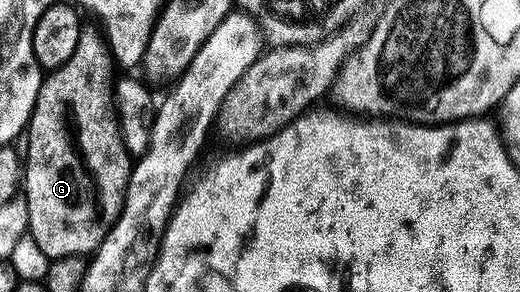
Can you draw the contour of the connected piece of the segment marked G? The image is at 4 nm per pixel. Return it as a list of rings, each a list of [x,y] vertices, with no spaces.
[[[90,27],[85,28],[80,37],[80,42],[76,46],[70,59],[67,59],[66,63],[63,63],[63,65],[57,69],[51,70],[51,72],[41,80],[36,106],[32,112],[32,117],[28,120],[28,128],[26,130],[28,153],[26,149],[22,196],[25,201],[27,201],[29,209],[28,233],[36,240],[38,247],[42,247],[42,251],[46,251],[49,259],[55,259],[57,257],[78,257],[95,253],[96,248],[99,247],[102,239],[108,233],[108,228],[116,222],[116,216],[118,216],[120,209],[124,206],[124,192],[128,187],[128,180],[132,174],[134,161],[128,149],[124,146],[124,137],[120,134],[120,123],[114,108],[114,76],[112,77],[114,58],[112,50],[109,49],[107,40],[102,39],[101,34],[97,32],[97,30],[96,33],[90,29]]]

